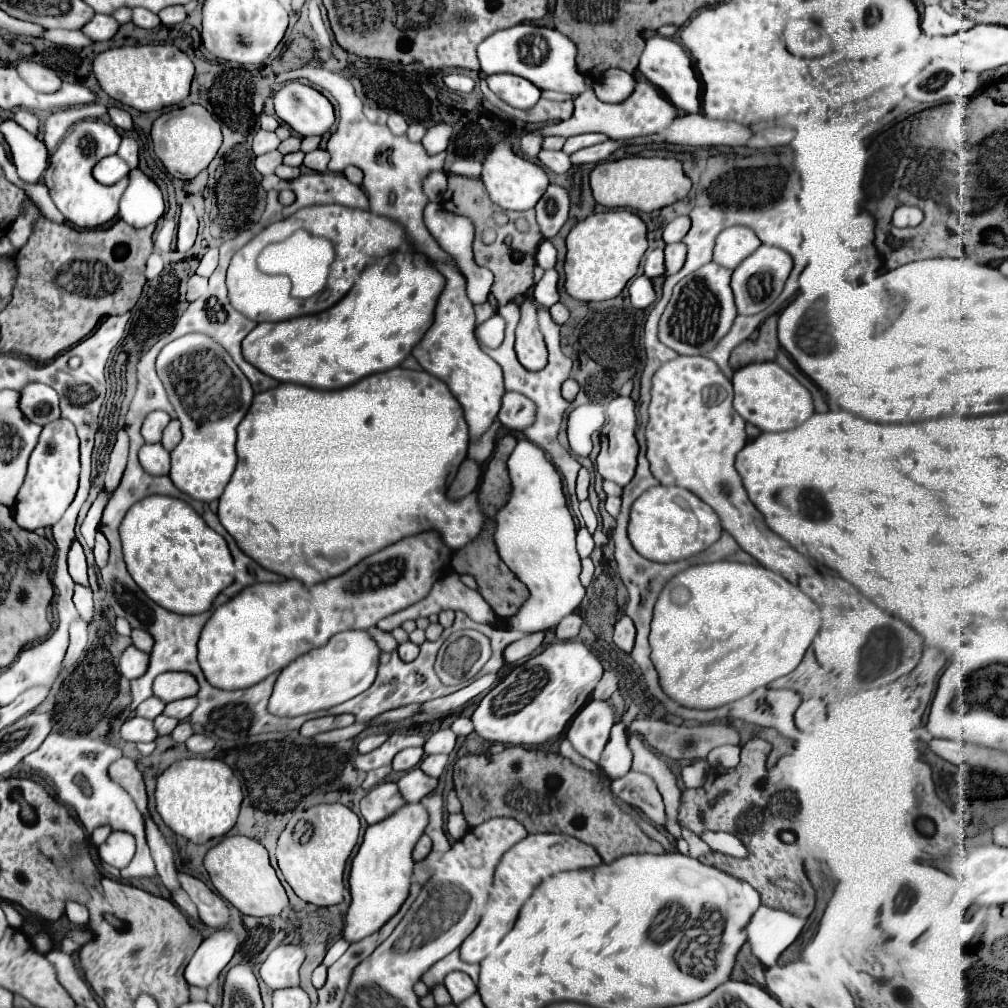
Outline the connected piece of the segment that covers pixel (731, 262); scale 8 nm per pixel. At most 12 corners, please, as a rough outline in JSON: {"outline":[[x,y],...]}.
{"outline":[[727,227],[713,261],[735,269],[759,245],[753,229]]}

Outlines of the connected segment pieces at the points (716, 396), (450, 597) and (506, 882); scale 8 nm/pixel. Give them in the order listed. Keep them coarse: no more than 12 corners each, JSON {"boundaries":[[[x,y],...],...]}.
{"boundaries":[[[705,357],[653,375],[647,459],[739,547],[791,579],[815,569],[767,527],[735,471],[733,385]],[[445,575],[419,603],[383,618],[377,627],[391,632],[404,621],[445,609],[497,625],[501,619],[479,591]],[[527,835],[495,869],[479,925],[459,947],[479,963],[533,889],[559,871],[595,867],[569,835]]]}

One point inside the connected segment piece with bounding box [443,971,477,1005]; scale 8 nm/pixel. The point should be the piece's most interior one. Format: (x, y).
(458, 984)

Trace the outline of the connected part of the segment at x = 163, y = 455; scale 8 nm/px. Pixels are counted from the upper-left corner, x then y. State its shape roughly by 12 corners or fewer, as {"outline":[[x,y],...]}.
{"outline":[[161,443],[143,445],[139,461],[149,475],[169,475]]}

